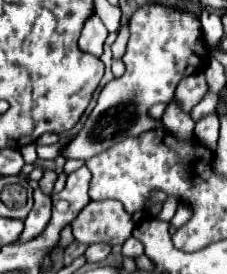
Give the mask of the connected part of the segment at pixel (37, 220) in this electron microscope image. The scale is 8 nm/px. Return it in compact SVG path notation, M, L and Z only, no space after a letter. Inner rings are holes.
M36 188L36 190L34 190L34 206L32 206L30 214L28 214L26 220L24 220L26 228L24 228L24 232L20 234L20 240L18 240L18 242L22 242L22 240L32 240L32 236L38 236L38 232L46 228L46 224L48 224L48 220L50 220L50 206L52 206L50 198L48 198L46 194L42 194L40 188Z

